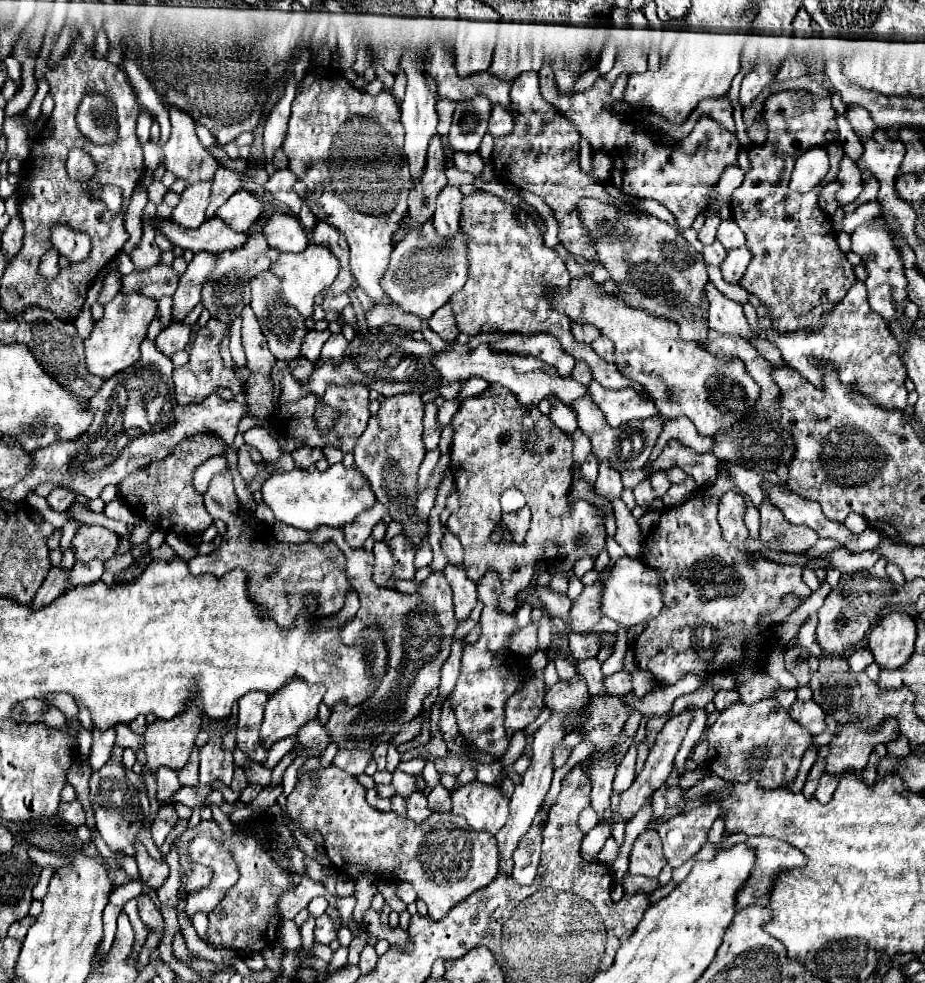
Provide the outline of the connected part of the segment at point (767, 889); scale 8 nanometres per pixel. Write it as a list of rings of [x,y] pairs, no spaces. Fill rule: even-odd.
[[[753,835],[747,839],[747,845],[757,851],[757,863],[753,865],[753,875],[737,893],[737,909],[743,909],[747,905],[767,907],[777,873],[793,867],[803,867],[807,863],[807,857],[797,847],[791,847],[789,843],[773,837]]]

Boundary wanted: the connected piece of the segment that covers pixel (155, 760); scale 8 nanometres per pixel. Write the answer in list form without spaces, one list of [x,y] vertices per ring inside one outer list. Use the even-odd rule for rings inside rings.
[[[189,701],[185,711],[173,719],[155,719],[147,725],[145,755],[151,771],[157,771],[161,765],[179,769],[187,763],[201,727],[201,713],[197,701]]]

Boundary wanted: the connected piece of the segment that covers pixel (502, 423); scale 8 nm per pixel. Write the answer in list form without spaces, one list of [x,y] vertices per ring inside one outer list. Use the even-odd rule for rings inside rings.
[[[491,383],[489,389],[485,389],[477,397],[467,397],[461,401],[457,413],[451,419],[453,427],[453,443],[451,443],[451,465],[449,471],[455,479],[455,487],[461,493],[461,507],[449,517],[447,529],[457,535],[465,549],[465,573],[471,581],[479,583],[481,575],[487,569],[495,569],[503,577],[503,595],[501,595],[501,611],[515,611],[517,609],[517,595],[529,587],[533,581],[533,567],[537,561],[559,561],[567,557],[573,551],[573,543],[577,537],[585,537],[585,543],[589,547],[589,553],[599,555],[599,551],[605,547],[605,519],[601,511],[585,501],[569,503],[569,489],[571,489],[571,477],[573,477],[573,437],[561,431],[549,415],[543,415],[539,407],[533,405],[521,405],[511,391],[501,389],[501,385]],[[515,487],[527,497],[527,505],[531,509],[531,527],[525,537],[525,545],[519,545],[519,549],[511,549],[507,543],[493,543],[489,539],[491,531],[499,523],[499,497],[505,489]]]

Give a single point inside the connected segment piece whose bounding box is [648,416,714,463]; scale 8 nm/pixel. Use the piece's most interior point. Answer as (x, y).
(682, 429)

